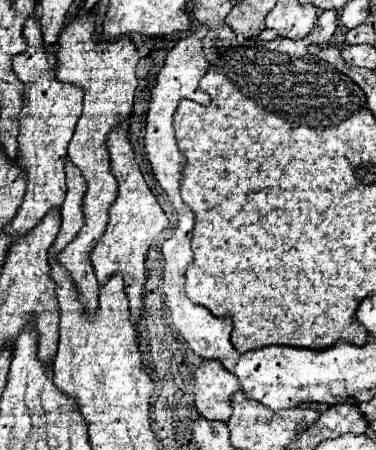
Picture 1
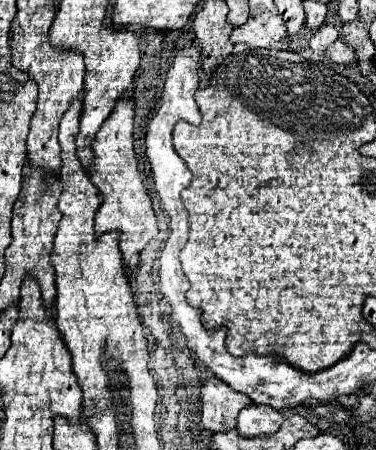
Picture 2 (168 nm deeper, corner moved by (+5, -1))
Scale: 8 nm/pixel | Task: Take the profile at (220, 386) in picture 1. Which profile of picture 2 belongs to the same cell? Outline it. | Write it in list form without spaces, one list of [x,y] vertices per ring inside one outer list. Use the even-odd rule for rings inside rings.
[[[207,379],[201,387],[201,423],[209,431],[231,431],[237,413],[249,403],[247,395],[233,391],[221,379]]]

